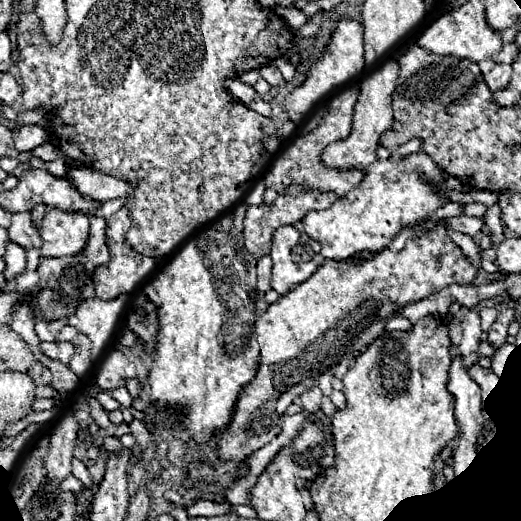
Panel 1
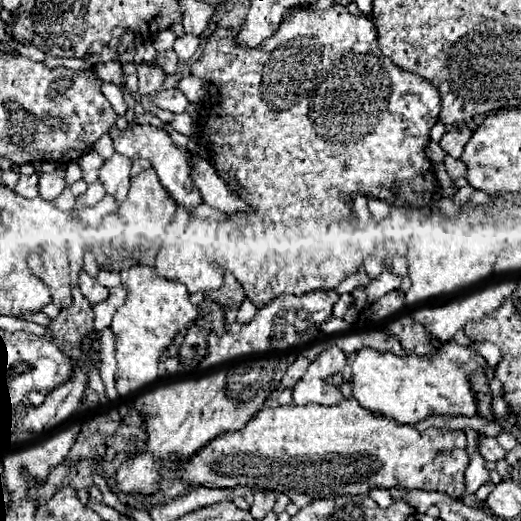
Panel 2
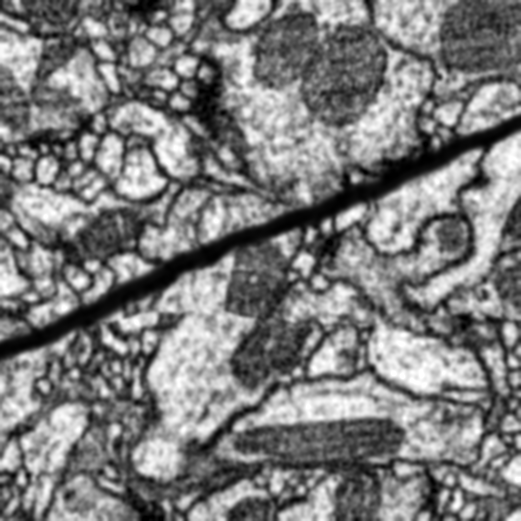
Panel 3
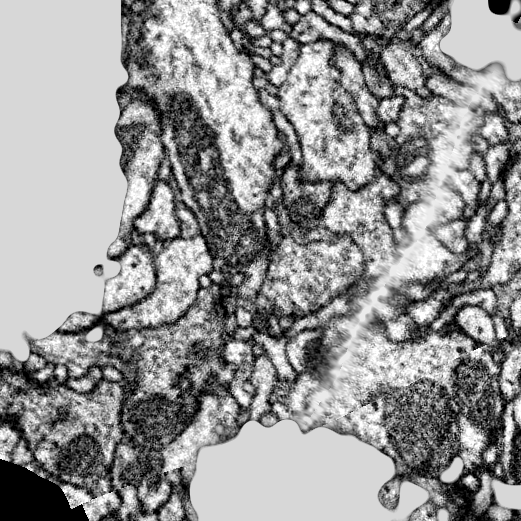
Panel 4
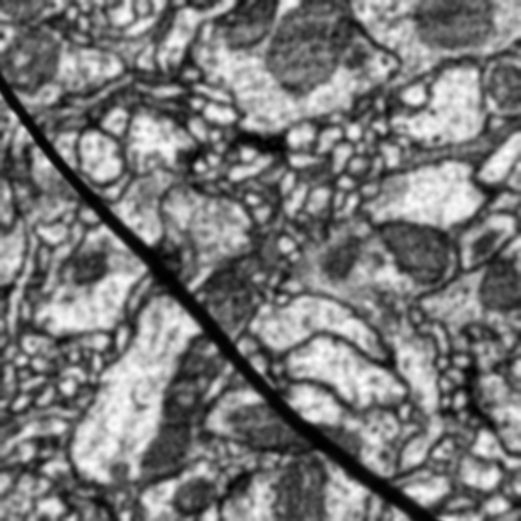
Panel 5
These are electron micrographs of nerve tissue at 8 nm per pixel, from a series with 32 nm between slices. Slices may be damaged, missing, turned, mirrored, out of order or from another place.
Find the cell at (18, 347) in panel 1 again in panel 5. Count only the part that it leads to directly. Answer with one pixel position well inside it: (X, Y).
(3, 257)

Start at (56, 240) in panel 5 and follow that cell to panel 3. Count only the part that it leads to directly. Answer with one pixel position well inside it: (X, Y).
(75, 276)

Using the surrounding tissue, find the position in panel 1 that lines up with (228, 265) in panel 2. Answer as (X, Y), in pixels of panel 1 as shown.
(155, 251)

